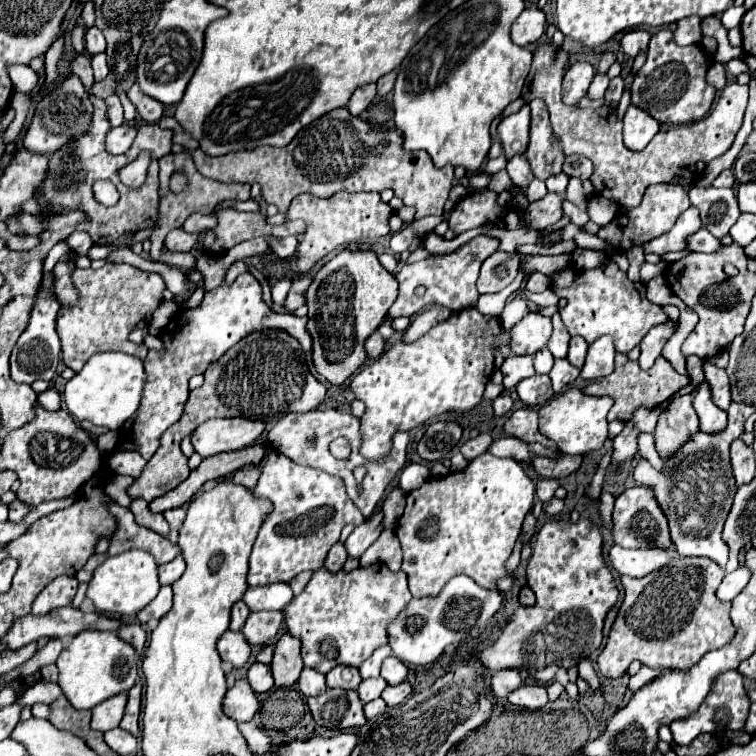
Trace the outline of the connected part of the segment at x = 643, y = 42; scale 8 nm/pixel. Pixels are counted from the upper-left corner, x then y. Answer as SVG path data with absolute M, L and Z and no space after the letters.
M635 29L635 31L629 31L629 33L625 33L623 35L623 39L621 39L621 49L623 49L623 53L627 55L627 57L637 57L639 53L643 53L643 51L647 51L647 45L649 45L649 39L651 39L651 35L649 35L649 31L647 29Z

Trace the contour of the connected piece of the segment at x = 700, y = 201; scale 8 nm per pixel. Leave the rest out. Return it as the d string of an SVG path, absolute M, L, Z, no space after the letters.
M693 187L689 193L691 205L699 209L703 227L713 233L717 239L723 239L729 235L731 225L739 219L741 211L735 201L733 189L703 189L703 187Z

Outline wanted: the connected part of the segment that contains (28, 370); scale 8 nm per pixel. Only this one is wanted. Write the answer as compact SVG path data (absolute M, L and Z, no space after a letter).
M51 273L43 275L43 285L47 291L39 293L31 311L31 319L27 329L21 333L17 345L13 347L11 353L11 377L17 383L31 383L35 379L45 379L51 381L59 363L59 353L61 353L61 341L55 329L55 321L57 321L57 313L59 313L59 301L53 297L53 293L49 291L51 287Z

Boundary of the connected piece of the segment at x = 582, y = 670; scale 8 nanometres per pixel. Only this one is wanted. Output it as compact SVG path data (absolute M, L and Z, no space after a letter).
M581 659L581 661L577 663L577 669L579 669L579 675L589 683L589 687L591 687L593 691L601 687L601 683L599 683L599 679L597 679L597 673L595 673L595 669L593 669L593 665L591 665L589 659Z

